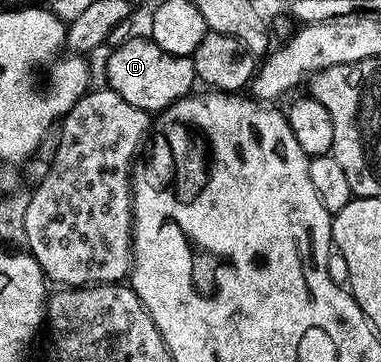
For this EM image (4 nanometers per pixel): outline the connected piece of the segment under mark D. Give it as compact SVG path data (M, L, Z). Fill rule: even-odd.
M130 37L126 43L113 47L106 62L106 78L109 89L115 90L128 104L147 112L169 111L180 99L195 89L194 59L164 52L153 38Z

